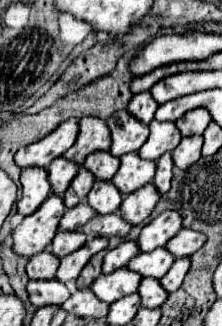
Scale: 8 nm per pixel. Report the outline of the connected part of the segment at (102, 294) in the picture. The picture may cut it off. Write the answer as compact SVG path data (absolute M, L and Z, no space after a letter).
M123 267L123 269L109 273L109 275L99 275L91 283L91 291L97 295L97 299L111 305L111 303L119 301L121 297L135 293L139 283L141 283L141 275Z

